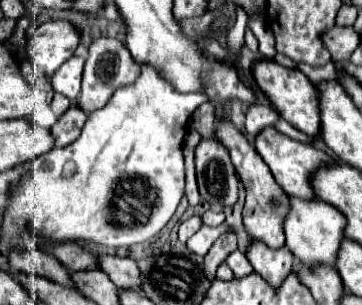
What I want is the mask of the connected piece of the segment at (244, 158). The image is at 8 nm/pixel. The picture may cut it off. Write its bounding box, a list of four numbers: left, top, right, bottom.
[214,120,290,248]

